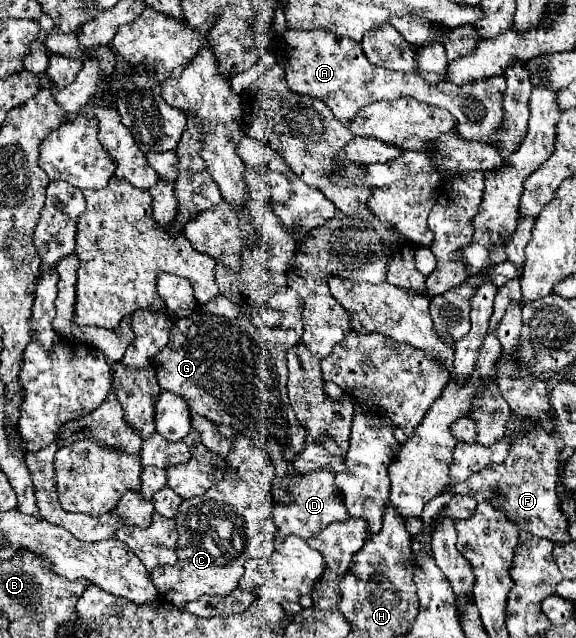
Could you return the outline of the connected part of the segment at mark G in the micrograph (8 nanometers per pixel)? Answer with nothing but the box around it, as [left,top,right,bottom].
[151,292,307,462]

